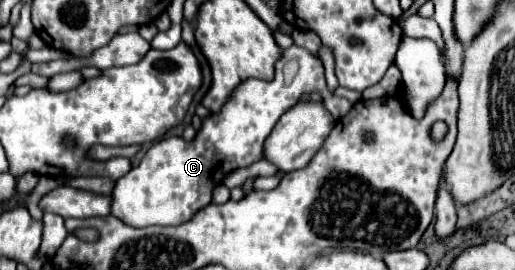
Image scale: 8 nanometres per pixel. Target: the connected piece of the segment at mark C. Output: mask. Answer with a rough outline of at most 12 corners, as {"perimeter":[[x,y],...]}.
{"perimeter":[[294,45],[274,81],[248,79],[192,143],[164,137],[116,181],[112,215],[176,227],[210,205],[300,95],[326,89]]}

